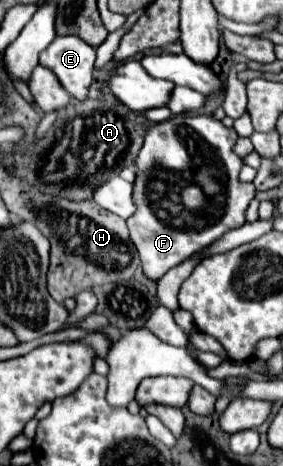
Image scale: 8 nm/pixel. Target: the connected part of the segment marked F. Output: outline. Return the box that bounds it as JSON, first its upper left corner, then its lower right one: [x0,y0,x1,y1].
[127,114,257,280]

